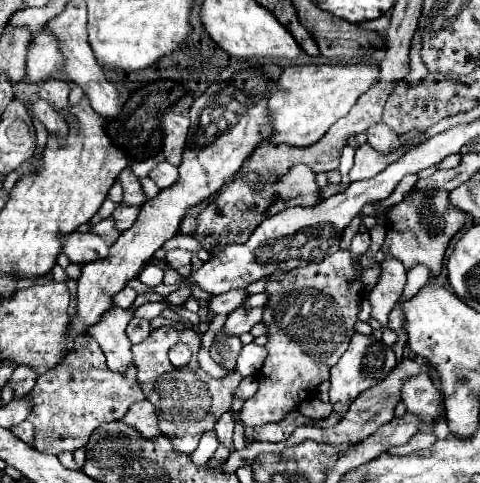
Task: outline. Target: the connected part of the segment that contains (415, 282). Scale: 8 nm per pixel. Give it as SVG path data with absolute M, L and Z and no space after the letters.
M417 265L407 273L407 281L400 301L409 300L427 283L429 283L429 269L425 265Z

